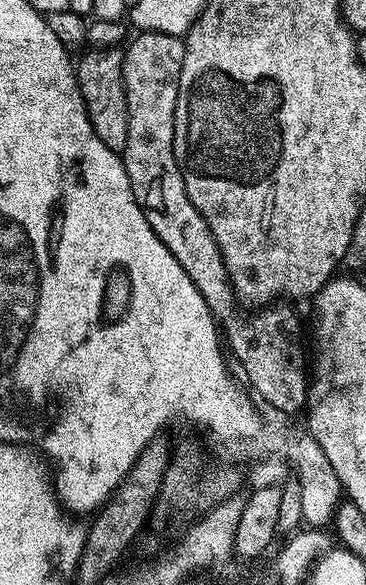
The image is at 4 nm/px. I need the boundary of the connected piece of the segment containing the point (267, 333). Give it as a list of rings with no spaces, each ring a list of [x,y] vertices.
[[[143,31],[135,35],[137,37],[133,41],[131,38],[124,49],[130,132],[122,154],[134,199],[140,204],[154,235],[158,235],[166,251],[182,263],[182,271],[190,275],[190,283],[194,283],[202,299],[206,299],[206,307],[210,307],[216,318],[227,348],[228,345],[232,348],[251,392],[280,413],[296,413],[299,409],[301,412],[308,403],[310,369],[307,364],[304,366],[304,337],[300,334],[299,315],[288,303],[257,308],[249,312],[252,313],[249,317],[240,313],[241,306],[232,290],[218,243],[198,207],[190,203],[182,171],[174,159],[174,111],[178,103],[178,79],[182,75],[184,37]]]

